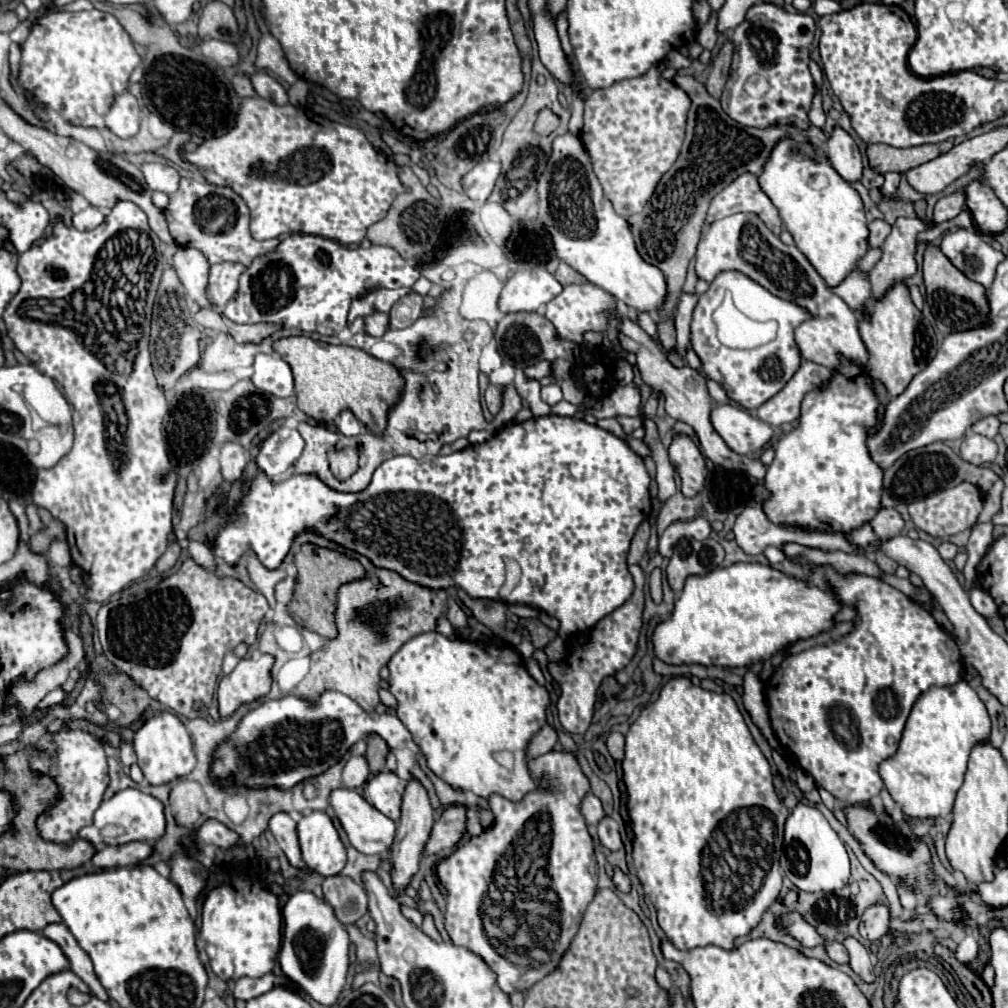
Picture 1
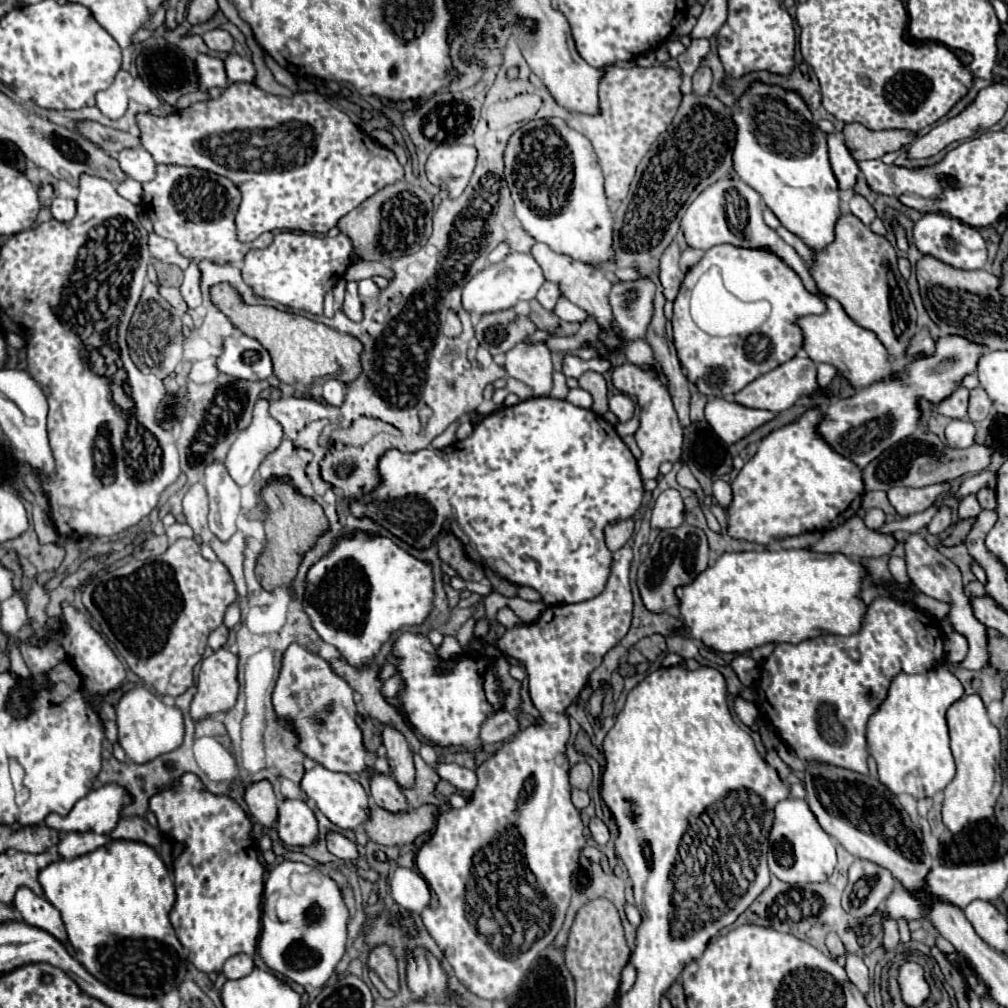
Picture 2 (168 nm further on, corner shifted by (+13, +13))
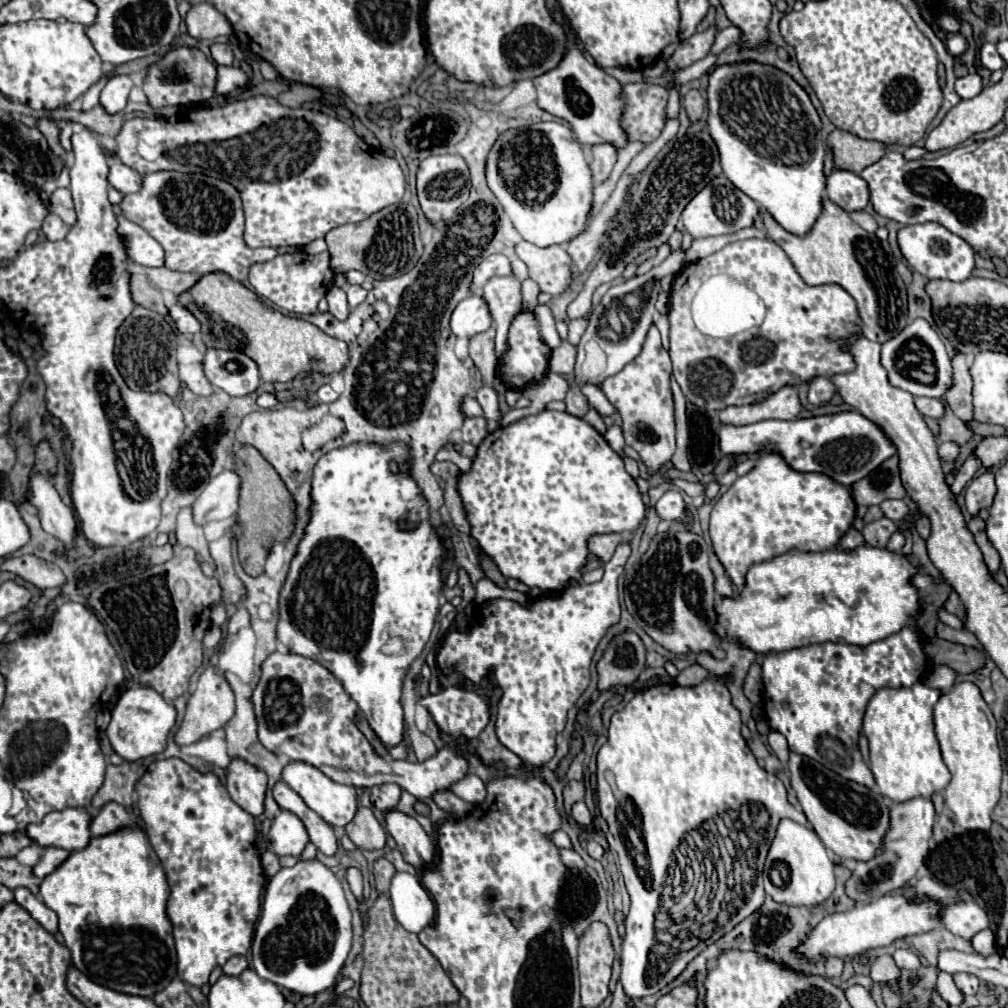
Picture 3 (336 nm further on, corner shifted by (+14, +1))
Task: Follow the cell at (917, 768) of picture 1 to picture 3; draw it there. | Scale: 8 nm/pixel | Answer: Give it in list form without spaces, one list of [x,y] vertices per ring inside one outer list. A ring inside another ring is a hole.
[[[918,682],[910,688],[882,688],[872,696],[866,708],[864,734],[870,744],[870,770],[880,792],[894,802],[930,798],[950,782],[950,772],[934,734],[932,710],[940,696],[940,690]]]

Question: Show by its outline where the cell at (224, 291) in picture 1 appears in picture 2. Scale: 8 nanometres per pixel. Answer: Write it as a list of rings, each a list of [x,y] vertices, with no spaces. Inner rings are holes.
[[[191,262],[189,268],[185,270],[183,276],[183,284],[181,284],[181,296],[185,300],[185,304],[189,308],[197,308],[201,306],[201,290],[199,290],[199,270],[197,270],[197,262]]]

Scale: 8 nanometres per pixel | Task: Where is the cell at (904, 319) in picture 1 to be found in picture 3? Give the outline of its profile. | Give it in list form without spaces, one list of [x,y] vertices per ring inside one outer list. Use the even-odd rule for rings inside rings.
[[[824,198],[824,210],[812,230],[806,236],[794,236],[786,232],[770,214],[764,214],[768,238],[772,238],[792,260],[796,272],[810,286],[838,284],[858,304],[860,330],[868,340],[888,342],[904,330],[908,324],[906,286],[896,272],[892,250],[882,244],[876,234],[862,230],[840,206]]]

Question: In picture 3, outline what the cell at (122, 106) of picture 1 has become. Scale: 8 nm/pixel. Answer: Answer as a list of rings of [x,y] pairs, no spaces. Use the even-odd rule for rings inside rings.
[[[114,76],[100,94],[100,106],[106,114],[118,114],[126,108],[128,94],[132,90],[132,80],[128,76]]]

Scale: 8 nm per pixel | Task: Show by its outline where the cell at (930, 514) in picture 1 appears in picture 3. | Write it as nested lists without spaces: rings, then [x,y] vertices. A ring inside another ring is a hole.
[[[884,500],[882,504],[880,504],[880,508],[882,508],[882,512],[884,512],[884,516],[886,518],[890,518],[890,520],[894,520],[894,522],[900,522],[900,520],[904,520],[906,516],[908,516],[908,504],[904,502],[904,500]]]

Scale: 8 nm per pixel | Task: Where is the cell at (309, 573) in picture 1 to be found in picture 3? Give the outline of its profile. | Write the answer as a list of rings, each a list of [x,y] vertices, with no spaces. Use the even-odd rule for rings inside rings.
[[[250,446],[240,448],[238,452],[238,468],[236,472],[242,478],[240,486],[240,510],[238,510],[238,524],[244,528],[244,534],[238,538],[238,558],[242,568],[248,576],[256,578],[264,574],[264,564],[270,554],[270,548],[276,542],[286,542],[296,526],[296,502],[288,492],[284,480],[272,468],[264,456]]]

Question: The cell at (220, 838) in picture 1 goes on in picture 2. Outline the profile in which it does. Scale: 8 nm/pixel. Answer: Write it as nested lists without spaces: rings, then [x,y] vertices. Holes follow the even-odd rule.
[[[191,772],[181,774],[177,782],[153,794],[149,798],[149,808],[157,818],[159,830],[185,846],[185,850],[173,862],[177,900],[169,916],[177,932],[177,938],[189,950],[193,966],[205,974],[211,974],[211,972],[221,972],[225,960],[229,960],[239,952],[253,956],[257,948],[257,936],[261,930],[261,896],[263,896],[265,868],[261,866],[259,854],[251,842],[253,824],[247,812],[231,796],[211,794],[203,786],[199,776]]]

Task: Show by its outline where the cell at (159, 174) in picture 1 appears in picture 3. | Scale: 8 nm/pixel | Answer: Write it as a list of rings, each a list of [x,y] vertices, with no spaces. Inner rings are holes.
[[[120,160],[110,164],[108,182],[116,190],[120,190],[122,194],[132,194],[132,192],[138,192],[142,188],[142,176],[136,170],[132,170],[130,166],[126,166],[124,162],[120,162]]]

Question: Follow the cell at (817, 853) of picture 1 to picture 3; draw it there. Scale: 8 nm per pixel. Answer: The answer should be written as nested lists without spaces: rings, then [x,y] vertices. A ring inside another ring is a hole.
[[[794,820],[780,822],[776,838],[770,844],[764,872],[768,872],[768,876],[764,876],[766,894],[780,904],[812,906],[824,902],[834,892],[834,862],[828,858],[828,852],[816,832]]]

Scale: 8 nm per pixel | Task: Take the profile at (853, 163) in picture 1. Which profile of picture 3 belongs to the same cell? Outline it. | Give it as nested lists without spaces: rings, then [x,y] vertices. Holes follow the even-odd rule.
[[[834,168],[830,172],[826,182],[826,194],[834,204],[838,204],[846,212],[862,210],[870,200],[866,182],[858,174],[840,168]]]

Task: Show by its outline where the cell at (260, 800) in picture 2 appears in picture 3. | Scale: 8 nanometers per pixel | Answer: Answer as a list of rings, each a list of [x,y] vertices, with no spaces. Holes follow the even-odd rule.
[[[234,758],[226,772],[226,790],[230,798],[254,818],[264,814],[268,780],[262,770],[246,764],[244,760]]]

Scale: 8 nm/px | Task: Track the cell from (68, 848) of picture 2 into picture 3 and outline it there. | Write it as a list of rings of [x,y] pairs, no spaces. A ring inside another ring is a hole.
[[[46,846],[46,848],[42,848],[40,862],[34,866],[34,874],[36,874],[38,878],[48,876],[48,874],[54,872],[68,856],[70,856],[70,852],[64,850],[64,848],[56,848],[56,846]]]

